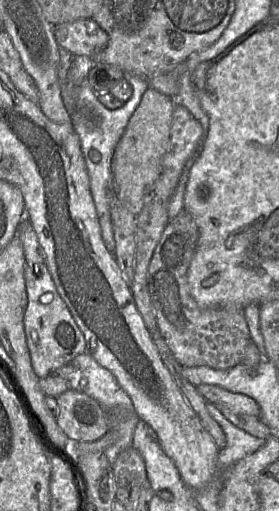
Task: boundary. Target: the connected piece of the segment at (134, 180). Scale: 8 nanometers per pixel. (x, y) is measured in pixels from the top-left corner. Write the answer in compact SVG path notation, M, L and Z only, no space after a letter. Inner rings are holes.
M149 87L115 148L111 171L116 194L123 206L136 216L143 209L149 188L161 173L163 157L169 146L173 109L171 97Z

